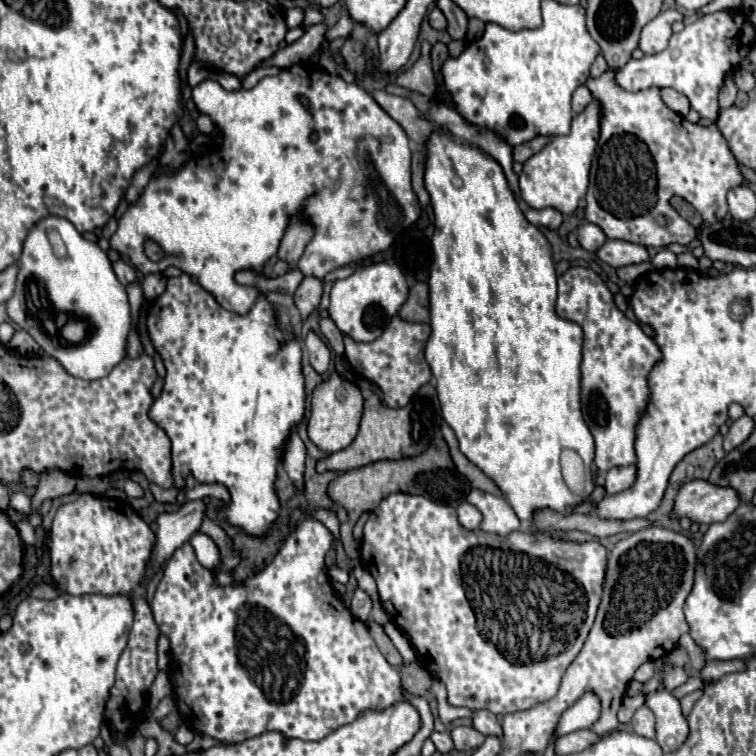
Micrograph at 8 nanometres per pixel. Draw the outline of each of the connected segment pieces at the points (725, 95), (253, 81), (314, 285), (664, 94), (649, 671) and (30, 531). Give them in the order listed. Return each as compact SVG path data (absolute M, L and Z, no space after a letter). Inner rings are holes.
M728 80L720 92L720 110L726 110L728 106L732 106L734 100L736 100L736 84Z
M256 68L256 70L252 70L252 72L242 80L242 87L246 90L251 89L262 80L262 78L272 76L272 74L278 74L278 72L280 72L280 68Z
M304 278L294 294L294 306L298 308L302 320L308 318L308 314L318 308L322 298L322 280L318 278Z
M660 88L660 98L662 102L666 102L666 106L670 110L674 110L680 116L686 116L690 106L688 106L688 98L684 98L684 94L672 90L672 88Z
M646 662L646 664L642 664L642 666L636 670L634 680L646 682L646 680L650 680L650 678L654 676L654 672L656 672L656 662Z
M28 520L18 522L18 524L16 524L16 530L18 530L18 534L20 534L20 538L22 538L22 542L24 542L24 544L36 544L34 528L28 524Z

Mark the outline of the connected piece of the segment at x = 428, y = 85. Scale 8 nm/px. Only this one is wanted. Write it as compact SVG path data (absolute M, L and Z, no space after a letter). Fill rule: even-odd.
M422 42L422 58L400 76L400 80L396 80L398 86L420 92L424 96L434 96L436 94L436 82L434 82L434 74L430 68L430 44Z

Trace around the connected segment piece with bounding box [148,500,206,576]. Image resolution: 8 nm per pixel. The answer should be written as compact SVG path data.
M194 500L180 506L178 512L160 514L158 516L158 532L156 546L152 552L152 560L148 564L148 576L154 576L162 562L166 562L176 548L190 540L192 534L198 532L202 520L206 516L206 502Z

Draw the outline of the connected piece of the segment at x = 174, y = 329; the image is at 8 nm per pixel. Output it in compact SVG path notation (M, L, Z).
M186 274L170 278L164 294L152 302L148 334L166 366L164 388L150 408L150 418L164 428L172 440L172 474L176 488L184 486L186 472L192 472L198 482L224 484L232 494L232 502L226 506L228 522L242 526L246 534L264 536L280 512L280 502L274 492L280 446L284 446L288 430L298 426L304 416L300 344L276 326L272 304L264 300L264 296L258 298L246 316L232 314Z

